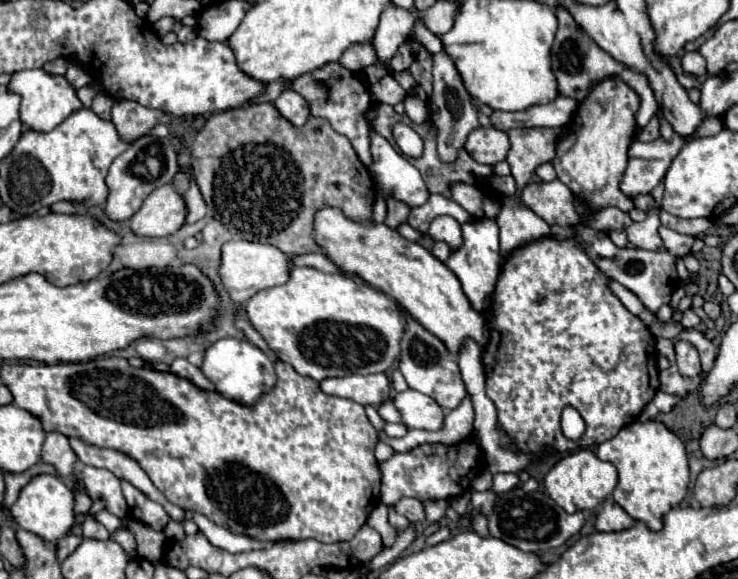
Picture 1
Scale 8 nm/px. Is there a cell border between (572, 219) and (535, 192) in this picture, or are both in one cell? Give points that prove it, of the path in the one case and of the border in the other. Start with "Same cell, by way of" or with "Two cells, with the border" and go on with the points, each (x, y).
Same cell, by way of (558, 198)

